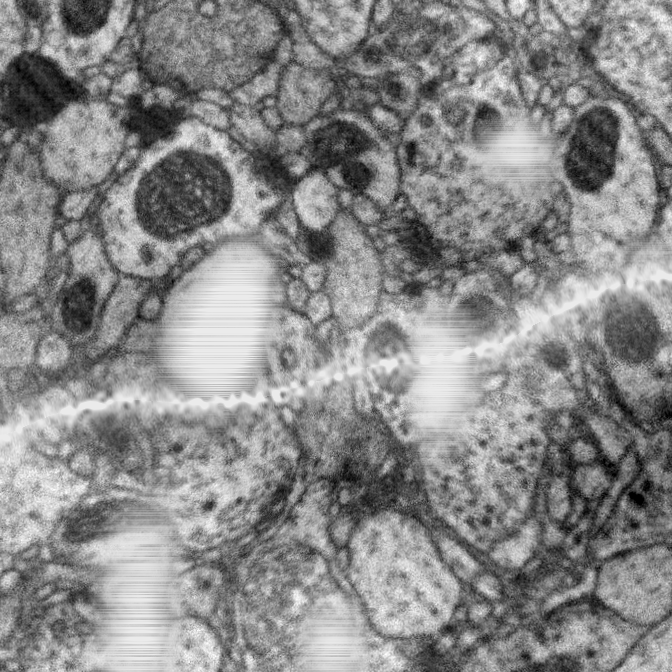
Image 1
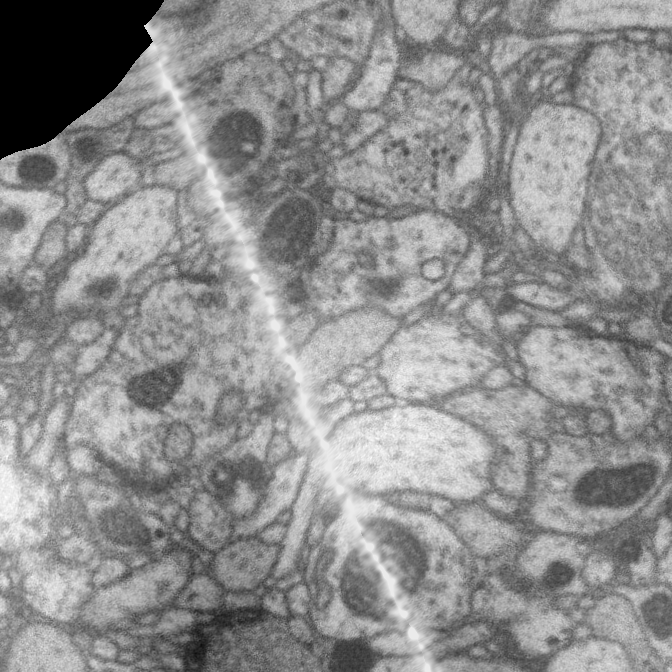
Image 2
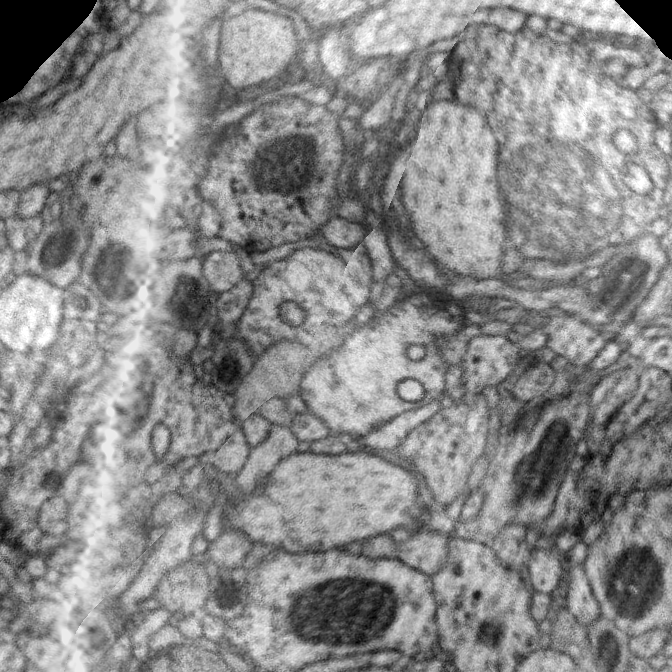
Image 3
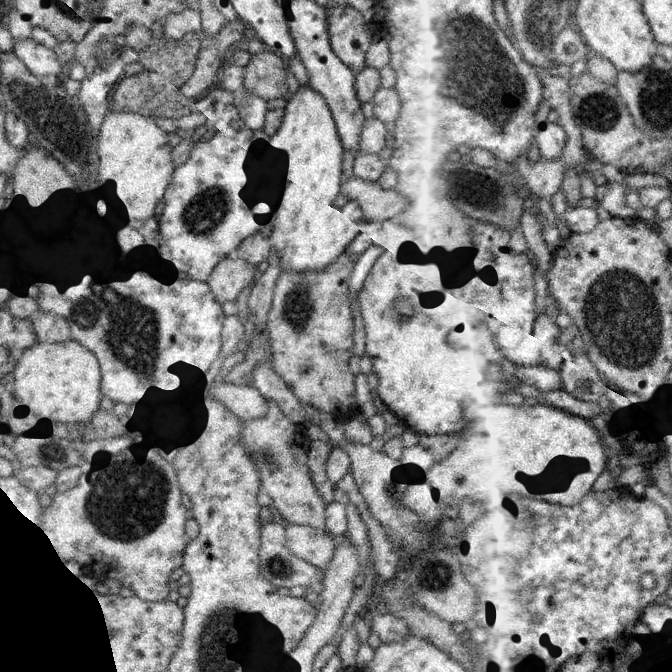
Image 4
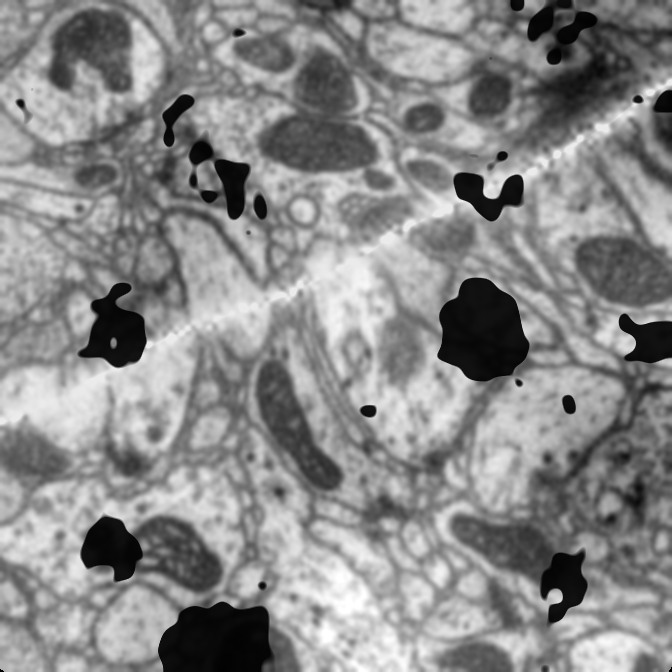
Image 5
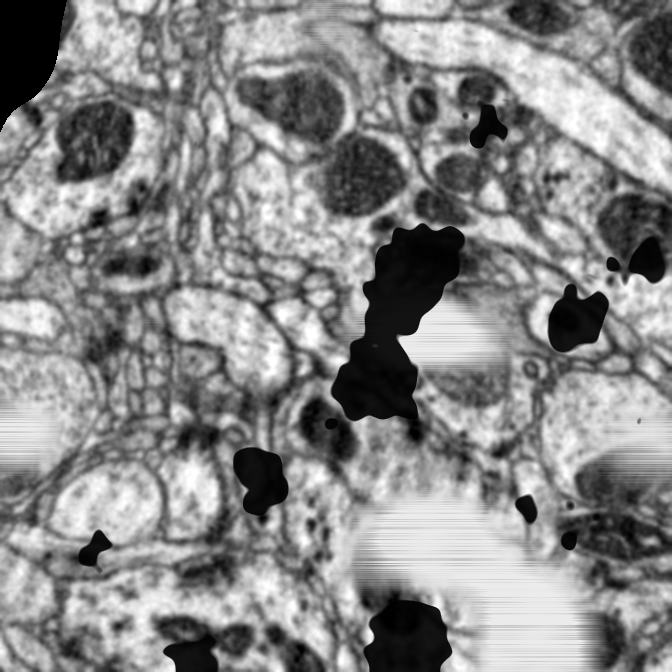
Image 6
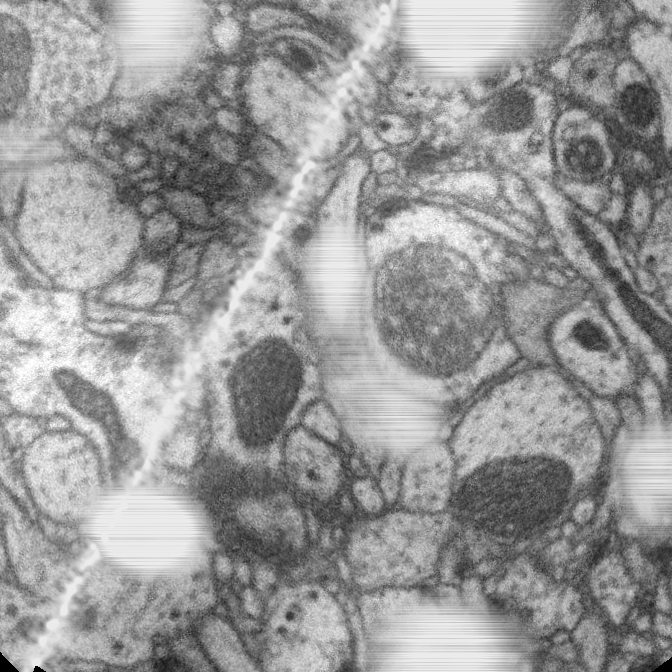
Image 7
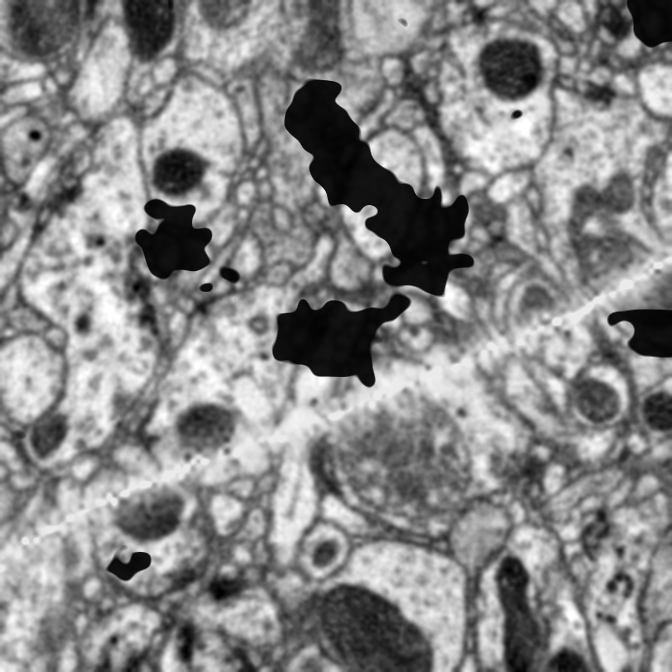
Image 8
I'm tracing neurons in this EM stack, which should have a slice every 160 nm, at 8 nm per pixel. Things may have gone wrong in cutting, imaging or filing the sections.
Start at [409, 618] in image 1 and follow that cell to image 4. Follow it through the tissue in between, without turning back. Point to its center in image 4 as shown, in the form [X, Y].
[536, 451]

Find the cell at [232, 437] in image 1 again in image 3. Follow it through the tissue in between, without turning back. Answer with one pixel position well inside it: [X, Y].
[490, 360]

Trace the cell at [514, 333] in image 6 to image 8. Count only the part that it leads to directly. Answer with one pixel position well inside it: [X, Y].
[481, 533]

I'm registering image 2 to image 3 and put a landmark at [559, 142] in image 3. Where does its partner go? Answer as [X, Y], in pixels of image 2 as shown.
[659, 141]

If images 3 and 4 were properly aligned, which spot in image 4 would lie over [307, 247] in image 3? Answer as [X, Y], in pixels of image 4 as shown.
[535, 301]

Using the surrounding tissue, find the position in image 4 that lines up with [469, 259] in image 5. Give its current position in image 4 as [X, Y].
[516, 253]

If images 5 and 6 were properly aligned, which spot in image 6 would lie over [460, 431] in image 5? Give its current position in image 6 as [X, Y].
[530, 431]

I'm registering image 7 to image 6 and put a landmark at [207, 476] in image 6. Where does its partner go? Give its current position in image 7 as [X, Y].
[178, 260]

